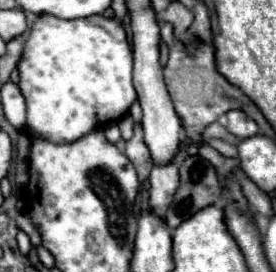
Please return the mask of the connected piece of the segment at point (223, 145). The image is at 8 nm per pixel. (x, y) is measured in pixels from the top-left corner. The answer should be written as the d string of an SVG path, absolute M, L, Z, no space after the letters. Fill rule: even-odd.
M212 139L209 144L213 148L217 148L217 151L219 151L222 155L230 158L236 158L238 153L237 153L237 148L235 145L231 145L225 141L218 140L218 139Z

